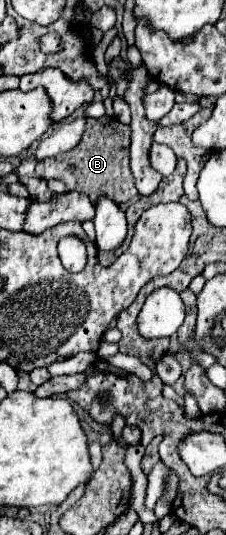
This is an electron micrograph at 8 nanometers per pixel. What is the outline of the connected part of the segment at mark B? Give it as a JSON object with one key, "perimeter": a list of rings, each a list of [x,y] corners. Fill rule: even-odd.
{"perimeter":[[[107,115],[99,119],[89,117],[79,147],[63,155],[39,161],[35,167],[35,175],[37,177],[65,177],[65,185],[69,191],[73,189],[81,191],[91,201],[95,201],[99,195],[109,195],[111,199],[115,199],[115,203],[121,205],[139,195],[135,189],[131,167],[129,167],[129,145],[131,145],[129,125],[123,125],[115,117],[107,117]],[[71,165],[75,165],[77,169],[71,171],[69,169]]]}

